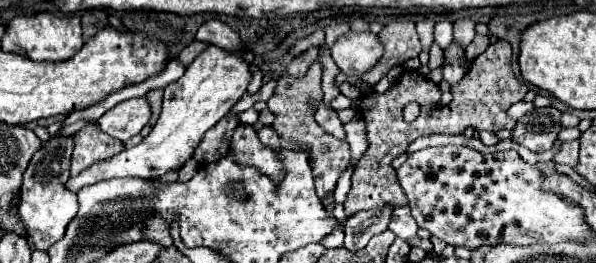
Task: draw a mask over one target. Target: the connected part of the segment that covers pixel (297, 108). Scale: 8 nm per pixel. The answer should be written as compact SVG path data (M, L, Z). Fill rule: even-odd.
M319 57L311 63L309 71L305 73L305 77L301 79L293 79L289 75L283 75L277 81L277 89L273 93L273 97L267 101L267 107L273 111L275 121L273 121L273 129L277 131L277 135L283 141L295 141L301 143L307 151L309 151L309 163L313 169L313 179L315 179L315 189L317 189L317 197L323 201L327 199L333 189L337 179L341 177L341 173L347 169L349 161L351 161L351 151L349 151L349 143L347 141L339 141L331 135L327 135L313 119L313 113L317 109L317 105L323 99L323 91L321 91L321 75L323 75L323 67Z

